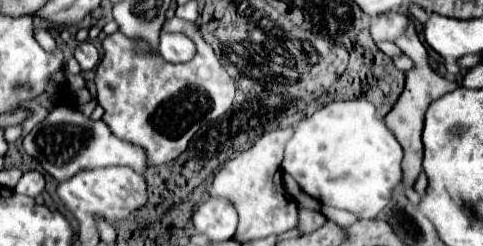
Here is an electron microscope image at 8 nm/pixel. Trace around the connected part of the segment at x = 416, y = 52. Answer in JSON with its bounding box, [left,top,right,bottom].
[384,20,458,204]

